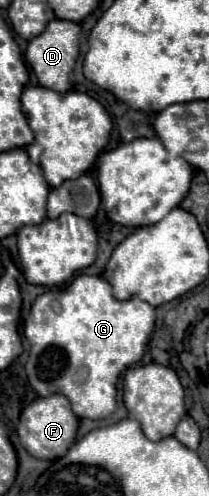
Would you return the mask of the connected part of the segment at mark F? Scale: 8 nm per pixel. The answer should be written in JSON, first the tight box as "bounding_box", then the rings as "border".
{"bounding_box":[18,395,78,459],"border":[[[50,395],[50,397],[38,397],[30,405],[22,409],[20,425],[18,425],[18,437],[24,449],[38,457],[38,459],[58,459],[66,449],[74,443],[78,431],[78,417],[70,409],[70,401],[62,395]]]}

